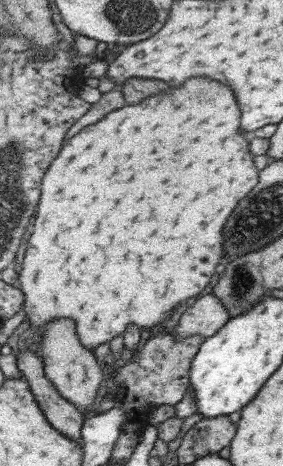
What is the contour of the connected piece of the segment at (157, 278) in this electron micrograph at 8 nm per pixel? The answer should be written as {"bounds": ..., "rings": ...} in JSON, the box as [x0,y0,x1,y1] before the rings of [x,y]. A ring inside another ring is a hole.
{"bounds":[21,79,259,349],"rings":[[[187,79],[185,87],[171,87],[159,95],[151,95],[143,99],[137,105],[121,107],[119,111],[113,111],[105,115],[105,119],[93,123],[85,129],[81,129],[75,137],[63,145],[57,159],[47,169],[43,183],[41,183],[41,201],[37,207],[37,219],[33,225],[33,233],[27,241],[27,257],[23,259],[21,269],[21,291],[25,293],[25,313],[31,319],[31,325],[36,327],[36,335],[42,340],[43,325],[49,323],[55,317],[69,317],[77,323],[77,335],[81,343],[91,349],[101,343],[107,343],[113,339],[113,335],[123,335],[125,327],[129,323],[151,329],[159,325],[163,319],[169,317],[169,311],[181,304],[181,301],[198,297],[199,293],[209,285],[213,277],[213,269],[223,257],[223,225],[229,217],[229,213],[237,207],[237,201],[241,201],[259,181],[259,170],[253,161],[253,155],[249,151],[249,141],[239,131],[239,109],[233,91],[225,87],[223,83],[213,83],[213,79]]]}

